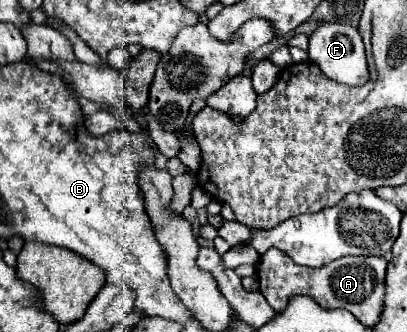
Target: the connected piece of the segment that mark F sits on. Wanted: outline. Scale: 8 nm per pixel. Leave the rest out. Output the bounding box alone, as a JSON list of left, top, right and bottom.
[308,22,368,86]

